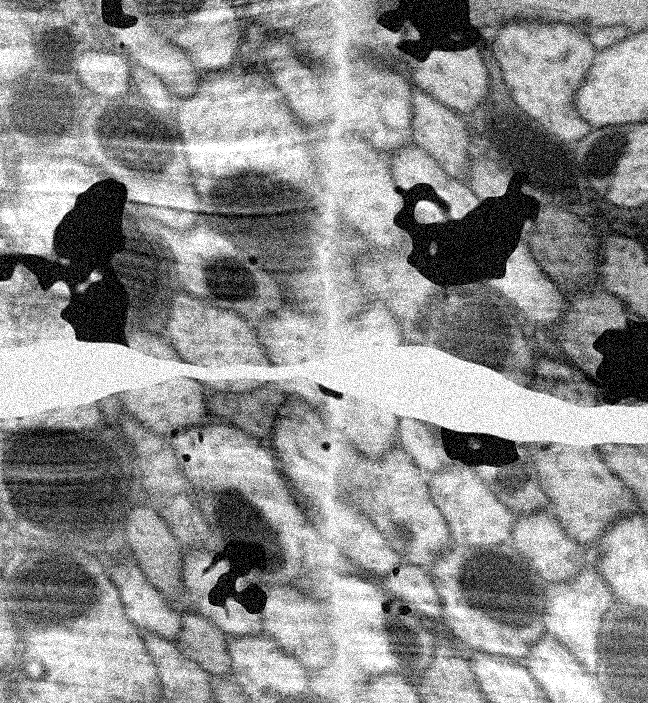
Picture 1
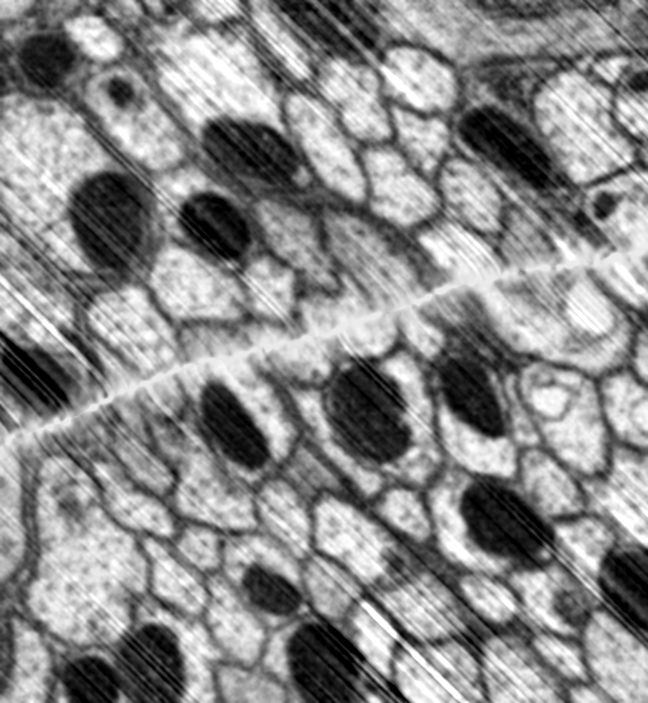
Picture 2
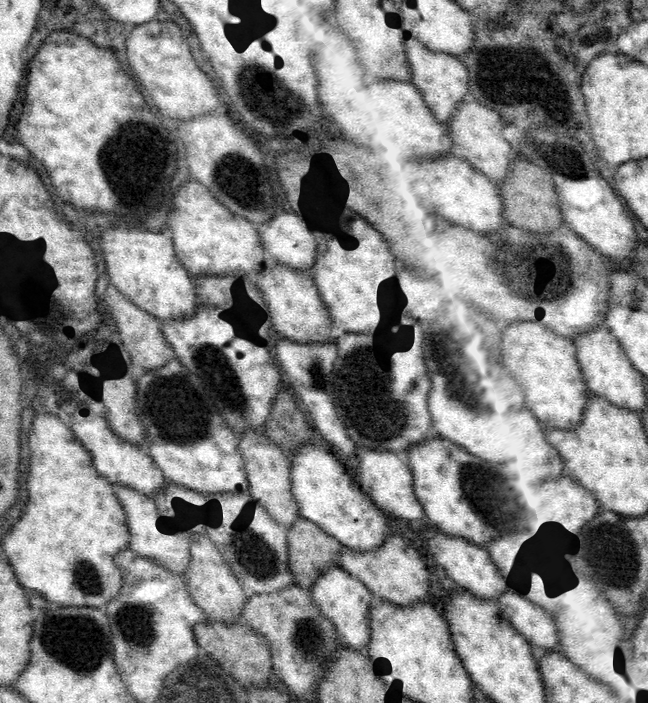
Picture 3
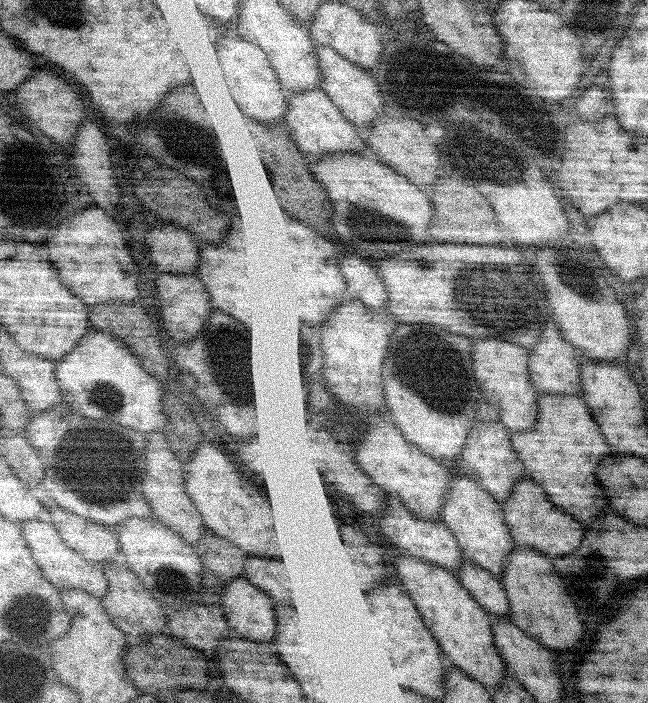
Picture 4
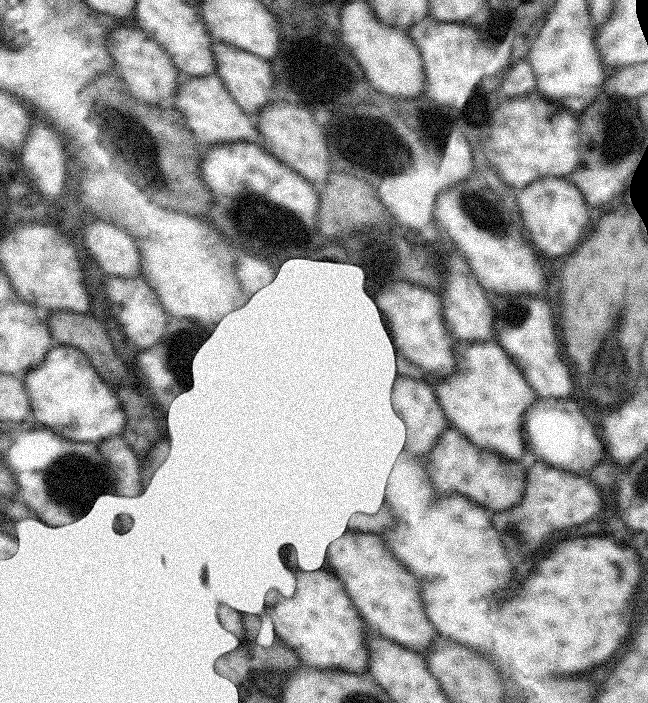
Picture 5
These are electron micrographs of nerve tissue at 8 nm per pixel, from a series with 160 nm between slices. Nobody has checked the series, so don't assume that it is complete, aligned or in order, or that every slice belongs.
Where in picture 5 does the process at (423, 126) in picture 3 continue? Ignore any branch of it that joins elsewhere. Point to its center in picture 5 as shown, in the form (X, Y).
(207, 109)

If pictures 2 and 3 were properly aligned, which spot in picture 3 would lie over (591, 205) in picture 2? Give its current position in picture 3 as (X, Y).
(622, 175)

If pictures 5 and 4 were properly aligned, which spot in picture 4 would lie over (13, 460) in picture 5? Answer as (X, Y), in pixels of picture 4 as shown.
(24, 435)

